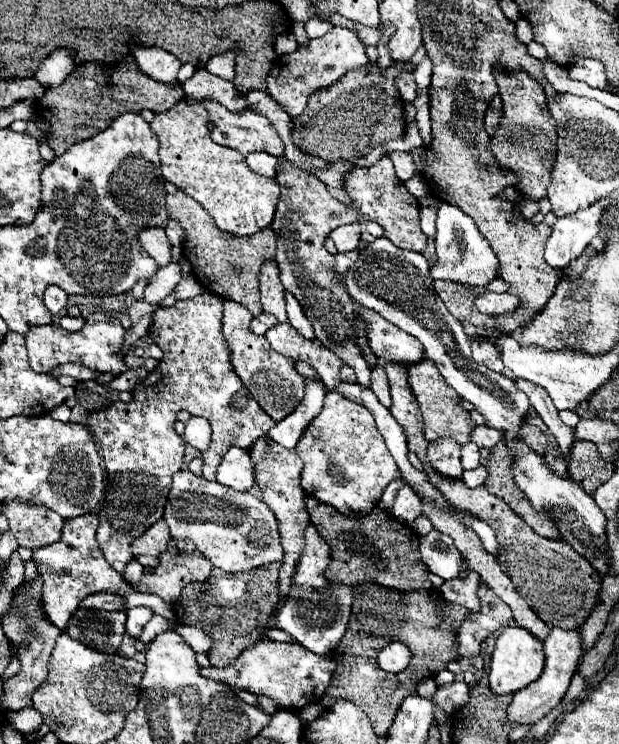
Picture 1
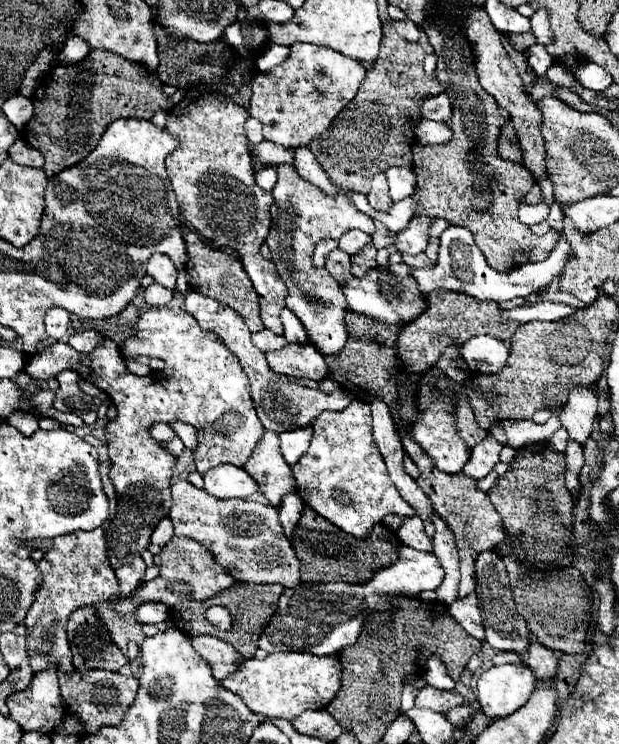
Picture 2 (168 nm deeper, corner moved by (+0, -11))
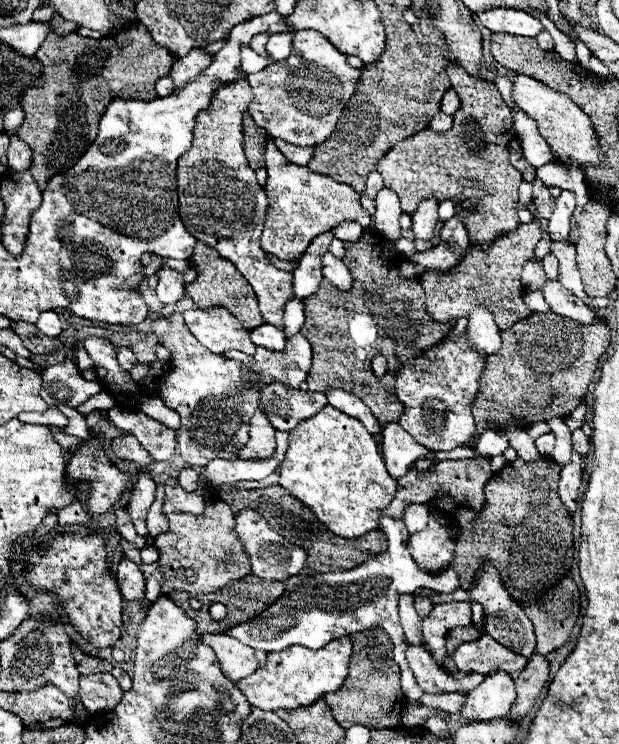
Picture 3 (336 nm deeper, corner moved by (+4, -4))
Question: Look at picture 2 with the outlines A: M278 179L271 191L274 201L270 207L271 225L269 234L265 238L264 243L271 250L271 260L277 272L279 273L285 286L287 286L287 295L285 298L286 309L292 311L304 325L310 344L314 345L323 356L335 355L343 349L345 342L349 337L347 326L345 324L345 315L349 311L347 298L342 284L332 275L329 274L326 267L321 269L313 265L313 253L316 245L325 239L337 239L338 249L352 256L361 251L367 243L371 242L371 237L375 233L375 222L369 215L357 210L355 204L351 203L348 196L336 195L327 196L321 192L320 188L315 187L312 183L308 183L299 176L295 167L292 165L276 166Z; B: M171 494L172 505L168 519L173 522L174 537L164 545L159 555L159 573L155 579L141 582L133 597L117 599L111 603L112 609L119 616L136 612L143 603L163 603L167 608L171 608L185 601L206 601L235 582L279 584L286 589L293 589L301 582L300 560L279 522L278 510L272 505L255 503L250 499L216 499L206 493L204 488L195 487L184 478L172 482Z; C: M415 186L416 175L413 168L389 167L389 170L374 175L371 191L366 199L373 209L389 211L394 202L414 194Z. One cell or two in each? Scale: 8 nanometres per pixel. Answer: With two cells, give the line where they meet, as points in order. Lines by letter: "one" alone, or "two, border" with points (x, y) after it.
A: two, border (371, 235), (359, 228), (353, 227), (337, 239)
B: two, border (174, 536), (188, 536), (202, 544), (213, 556), (214, 560), (236, 581)
C: two, border (384, 172), (390, 198), (394, 201)

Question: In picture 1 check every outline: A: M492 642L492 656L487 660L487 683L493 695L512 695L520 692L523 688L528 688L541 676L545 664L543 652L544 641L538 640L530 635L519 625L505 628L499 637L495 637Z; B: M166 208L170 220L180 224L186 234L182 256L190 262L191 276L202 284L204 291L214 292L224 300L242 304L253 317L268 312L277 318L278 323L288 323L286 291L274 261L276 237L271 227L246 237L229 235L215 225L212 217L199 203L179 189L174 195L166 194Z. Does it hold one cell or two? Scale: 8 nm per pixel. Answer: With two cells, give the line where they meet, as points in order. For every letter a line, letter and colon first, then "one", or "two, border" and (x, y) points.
A: one
B: two, border (273, 259), (268, 258), (260, 266), (257, 277), (259, 301), (264, 311)

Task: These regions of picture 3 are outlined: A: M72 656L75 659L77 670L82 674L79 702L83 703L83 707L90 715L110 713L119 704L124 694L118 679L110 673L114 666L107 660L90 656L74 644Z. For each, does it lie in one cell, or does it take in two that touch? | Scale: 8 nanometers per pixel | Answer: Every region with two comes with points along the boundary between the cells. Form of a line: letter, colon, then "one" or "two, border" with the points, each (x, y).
A: two, border (109, 673), (107, 671), (98, 671), (82, 675)

